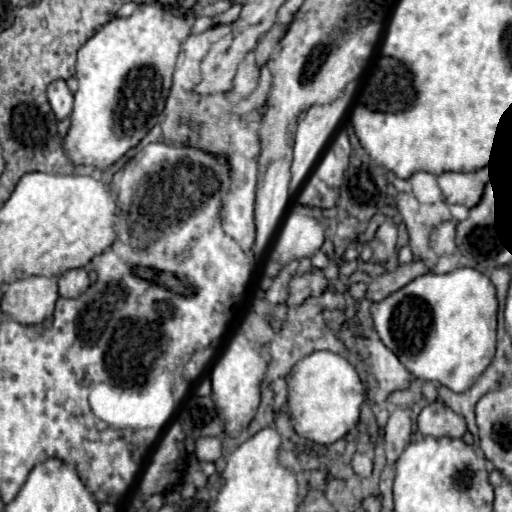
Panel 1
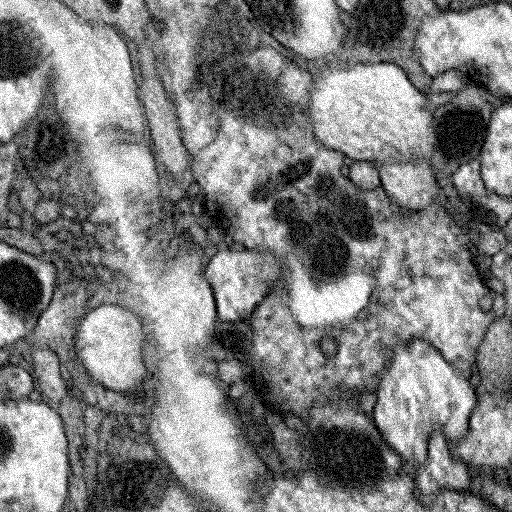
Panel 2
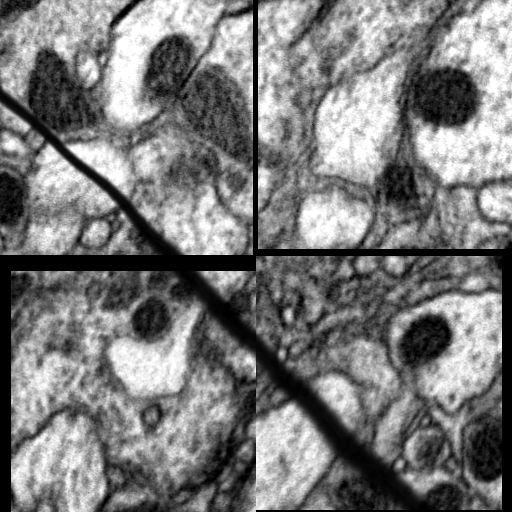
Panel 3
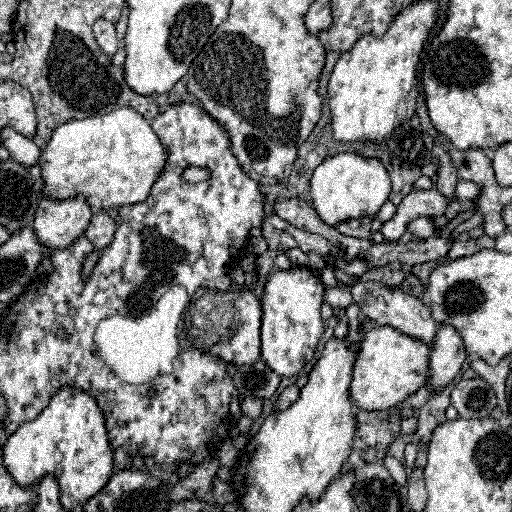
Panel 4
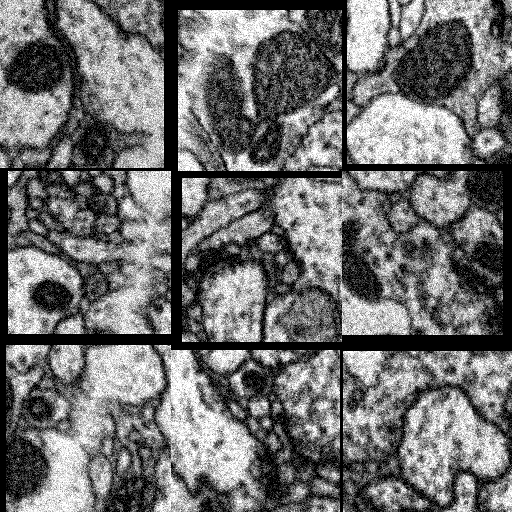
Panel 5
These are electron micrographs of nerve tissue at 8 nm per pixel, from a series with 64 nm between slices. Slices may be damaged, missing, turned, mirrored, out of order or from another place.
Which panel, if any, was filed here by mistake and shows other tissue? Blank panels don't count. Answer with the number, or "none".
none

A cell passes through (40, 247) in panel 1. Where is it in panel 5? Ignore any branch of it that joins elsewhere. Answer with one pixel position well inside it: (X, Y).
(399, 144)

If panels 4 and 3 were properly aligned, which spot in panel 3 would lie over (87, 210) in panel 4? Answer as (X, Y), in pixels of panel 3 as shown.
(82, 215)

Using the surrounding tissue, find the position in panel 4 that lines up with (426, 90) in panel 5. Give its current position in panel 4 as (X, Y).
(92, 104)

